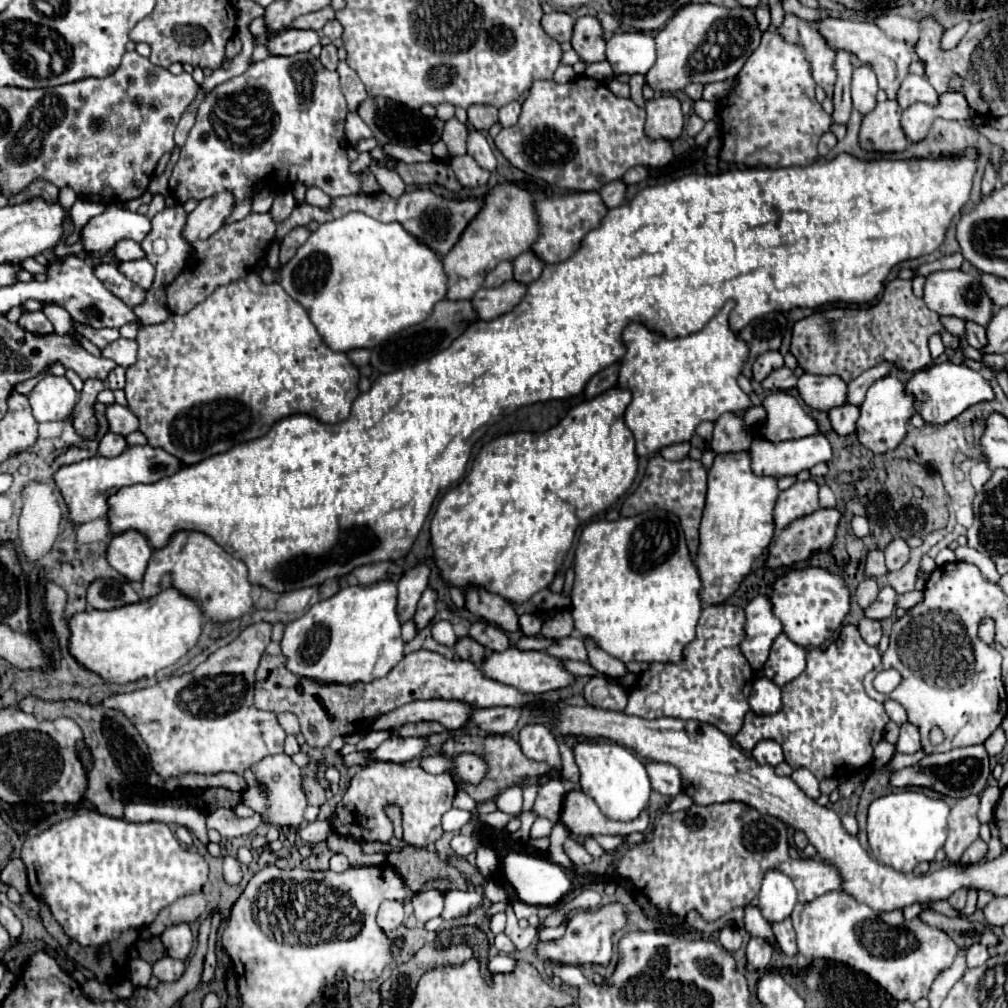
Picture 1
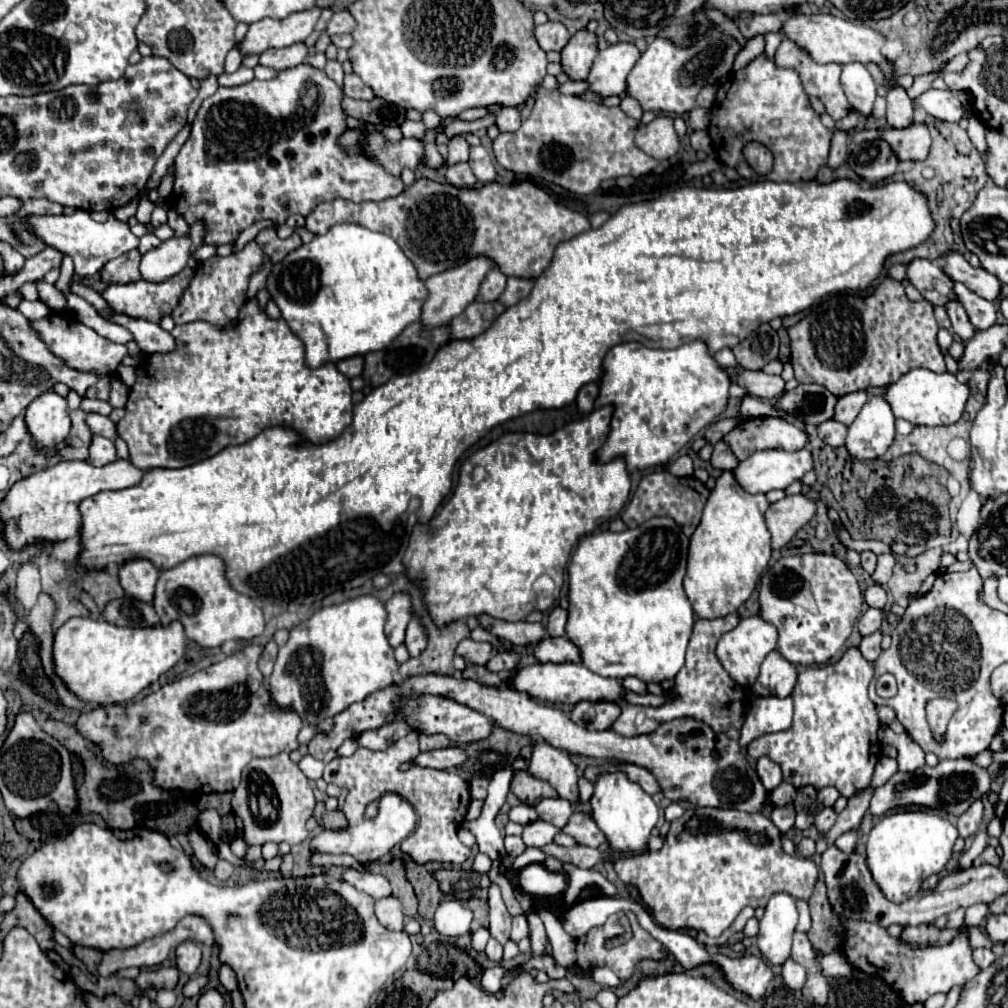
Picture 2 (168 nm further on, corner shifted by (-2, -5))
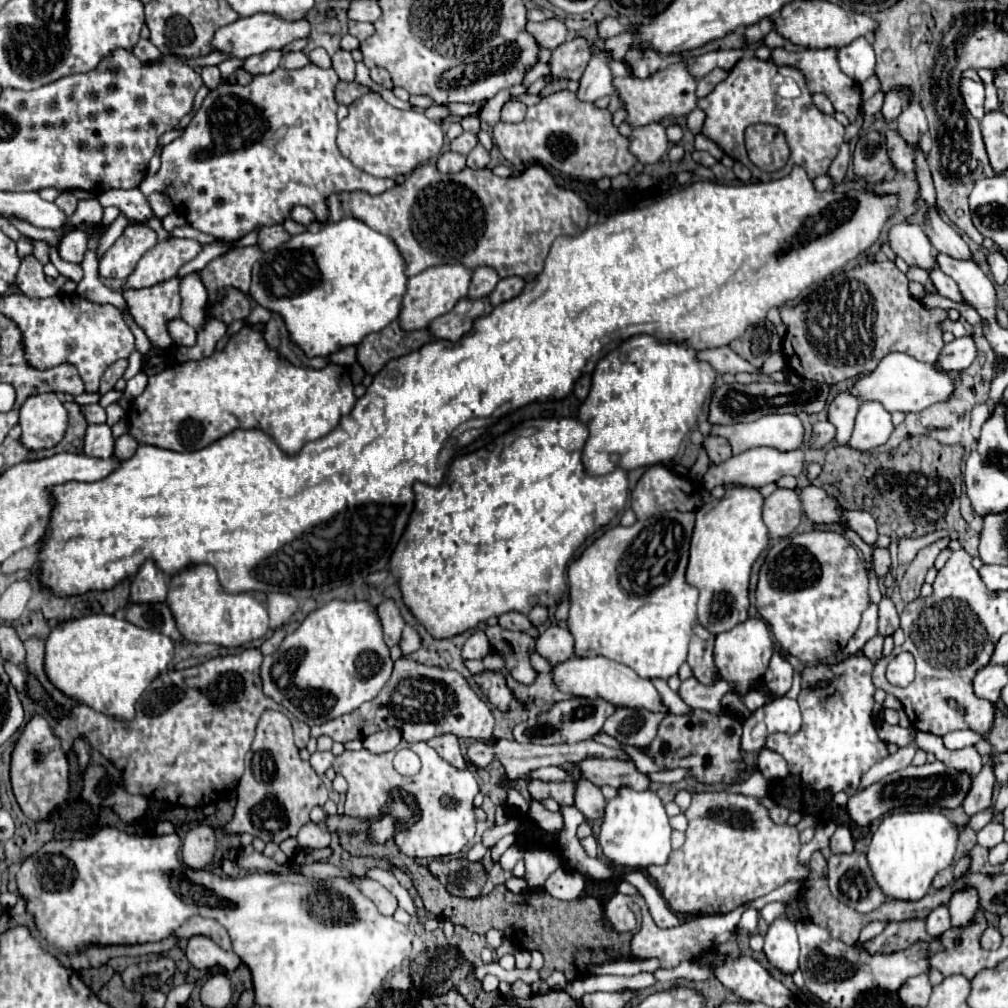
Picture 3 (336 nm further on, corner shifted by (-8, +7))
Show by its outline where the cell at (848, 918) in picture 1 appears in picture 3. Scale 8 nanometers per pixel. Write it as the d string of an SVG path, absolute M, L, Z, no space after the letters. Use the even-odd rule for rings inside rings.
M969 925L965 929L949 929L941 941L945 945L945 951L937 953L931 959L931 967L939 969L943 975L959 973L967 979L973 979L979 971L991 969L1003 959L999 951L981 949L975 925ZM957 937L961 937L961 945L955 943Z

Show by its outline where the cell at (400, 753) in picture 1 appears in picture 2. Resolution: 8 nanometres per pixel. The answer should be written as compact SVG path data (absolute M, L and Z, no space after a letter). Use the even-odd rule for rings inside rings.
M445 747L445 749L431 749L429 753L417 753L413 761L405 761L403 769L409 769L411 765L431 767L431 769L451 769L465 761L465 753L461 747Z

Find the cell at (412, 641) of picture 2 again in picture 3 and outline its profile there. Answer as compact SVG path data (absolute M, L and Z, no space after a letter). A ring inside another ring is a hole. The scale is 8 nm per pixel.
M405 625L405 629L403 629L403 637L401 637L401 643L399 643L403 655L405 655L405 657L411 655L415 649L419 649L419 645L421 645L421 639L419 639L417 631L415 631L413 627Z

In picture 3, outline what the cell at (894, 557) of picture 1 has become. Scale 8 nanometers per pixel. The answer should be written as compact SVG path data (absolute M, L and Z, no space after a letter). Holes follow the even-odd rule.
M877 547L873 551L873 569L875 569L877 577L885 577L889 573L889 569L891 569L891 557L889 557L887 549Z

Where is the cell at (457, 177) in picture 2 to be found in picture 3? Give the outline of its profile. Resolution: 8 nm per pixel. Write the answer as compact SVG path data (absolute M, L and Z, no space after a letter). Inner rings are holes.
M447 151L437 159L437 169L441 173L457 173L463 167L465 167L465 157L459 153L453 153L453 151Z

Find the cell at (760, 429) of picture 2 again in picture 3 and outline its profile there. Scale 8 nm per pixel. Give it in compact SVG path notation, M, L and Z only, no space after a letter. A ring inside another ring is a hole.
M763 415L751 423L719 425L713 435L721 435L731 443L733 455L753 447L773 447L779 451L799 449L803 443L803 425L797 415Z

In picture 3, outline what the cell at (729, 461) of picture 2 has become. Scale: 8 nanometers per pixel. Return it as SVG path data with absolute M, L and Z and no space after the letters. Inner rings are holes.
M705 437L701 447L707 451L709 459L717 465L717 463L723 463L731 457L731 447L729 447L729 441L725 437Z

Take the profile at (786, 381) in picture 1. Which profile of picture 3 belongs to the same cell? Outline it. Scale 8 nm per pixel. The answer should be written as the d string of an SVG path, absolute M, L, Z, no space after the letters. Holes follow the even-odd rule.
M717 347L717 349L705 349L705 351L699 351L697 353L699 361L707 361L719 375L723 373L741 373L741 371L747 371L747 373L761 373L757 371L749 361L741 359L735 351L731 351L729 347Z

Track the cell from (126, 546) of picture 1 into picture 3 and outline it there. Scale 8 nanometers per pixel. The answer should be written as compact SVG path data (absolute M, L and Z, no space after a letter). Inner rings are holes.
M145 561L139 573L131 579L131 601L165 601L167 597L167 577L153 563Z

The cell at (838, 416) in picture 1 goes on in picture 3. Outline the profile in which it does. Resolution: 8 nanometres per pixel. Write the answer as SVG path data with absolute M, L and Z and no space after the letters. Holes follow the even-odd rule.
M819 421L813 425L813 437L811 437L813 449L823 449L823 445L829 445L833 439L835 439L835 427L829 421Z

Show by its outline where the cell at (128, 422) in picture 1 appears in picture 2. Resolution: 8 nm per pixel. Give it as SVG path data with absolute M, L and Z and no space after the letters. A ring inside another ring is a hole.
M91 413L87 417L87 425L91 427L93 433L109 437L109 439L117 439L117 425L107 417L107 415L99 415L99 413Z

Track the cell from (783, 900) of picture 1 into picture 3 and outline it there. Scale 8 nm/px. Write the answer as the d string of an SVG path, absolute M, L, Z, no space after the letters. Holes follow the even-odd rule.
M779 917L765 935L765 955L769 963L785 975L793 975L797 971L799 959L799 943L795 925L787 917Z

